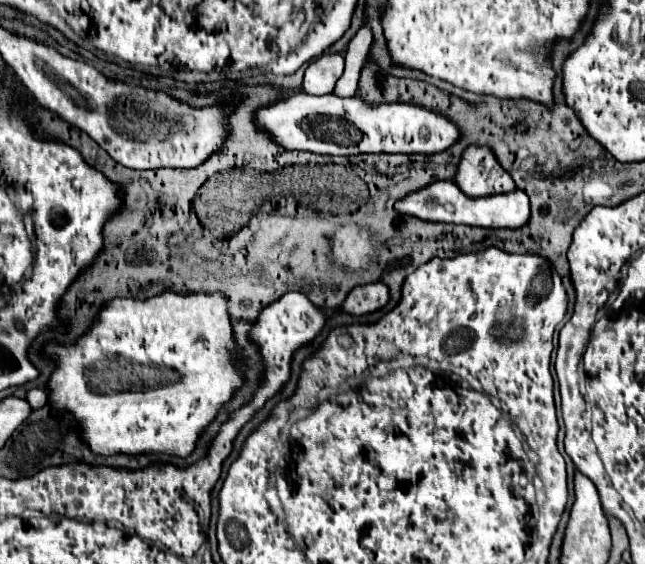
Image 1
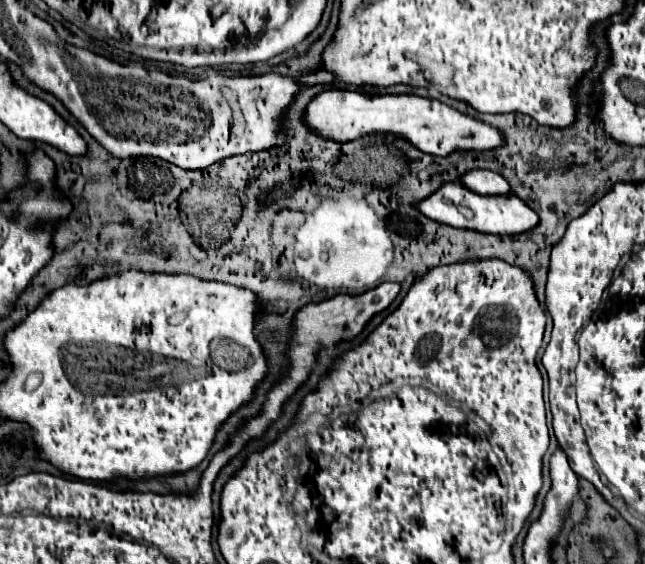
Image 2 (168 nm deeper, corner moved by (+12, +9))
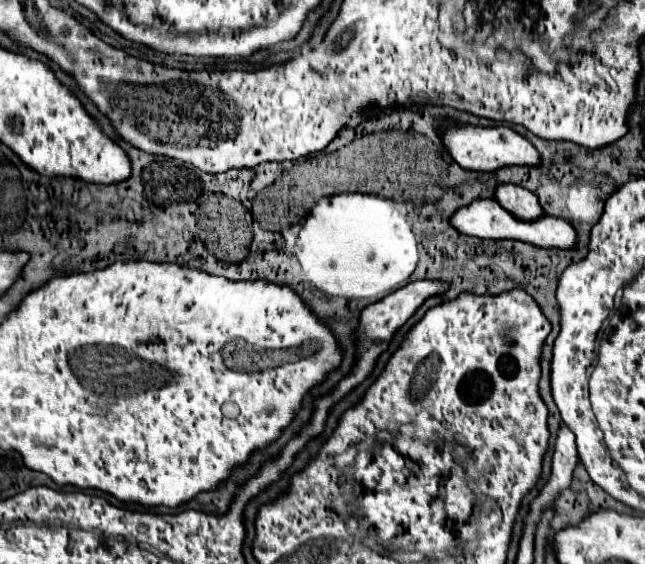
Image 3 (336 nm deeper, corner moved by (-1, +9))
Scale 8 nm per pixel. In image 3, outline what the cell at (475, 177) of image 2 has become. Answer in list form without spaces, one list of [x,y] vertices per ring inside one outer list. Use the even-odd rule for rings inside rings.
[[[499,184],[495,188],[495,200],[521,220],[533,220],[543,214],[537,196],[517,184]]]

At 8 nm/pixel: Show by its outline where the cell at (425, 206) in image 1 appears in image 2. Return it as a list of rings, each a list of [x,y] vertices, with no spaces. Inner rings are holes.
[[[460,182],[444,184],[438,192],[428,196],[426,200],[418,202],[416,208],[434,222],[440,222],[440,224],[446,224],[452,228],[474,230],[474,232],[482,232],[482,234],[500,234],[500,236],[504,236],[504,234],[514,236],[514,234],[528,232],[540,220],[538,214],[514,194],[510,194],[510,196],[480,196],[480,194],[468,190]]]

